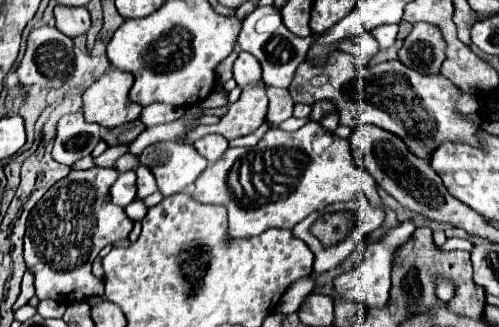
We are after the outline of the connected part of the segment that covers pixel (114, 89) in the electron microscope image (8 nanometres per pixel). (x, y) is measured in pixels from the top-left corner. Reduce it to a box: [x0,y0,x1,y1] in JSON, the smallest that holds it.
[83,69,133,127]

